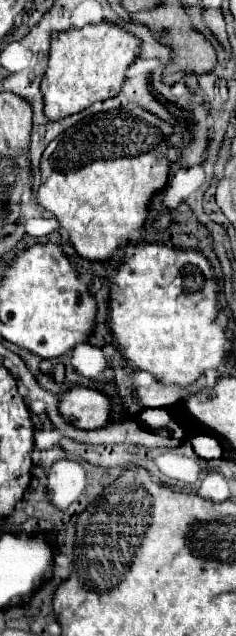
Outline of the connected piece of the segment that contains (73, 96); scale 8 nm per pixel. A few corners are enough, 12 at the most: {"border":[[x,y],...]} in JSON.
{"border":[[108,21],[52,37],[46,117],[120,93],[142,41]]}

